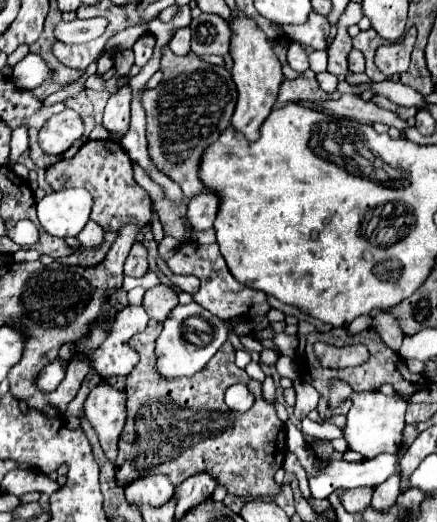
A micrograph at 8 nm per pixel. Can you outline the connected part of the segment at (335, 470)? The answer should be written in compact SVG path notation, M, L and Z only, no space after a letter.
M288 420L284 424L284 432L286 432L286 448L288 452L296 454L300 464L304 466L304 470L308 472L308 480L310 480L310 490L312 490L312 496L322 500L322 498L328 498L336 488L356 488L356 486L370 486L374 488L376 484L382 484L388 476L392 474L398 474L400 480L402 480L402 470L400 470L400 454L378 454L378 458L370 458L370 460L362 460L362 462L346 462L346 460L330 460L330 464L326 468L320 468L320 464L316 462L316 456L310 454L312 448L308 442L304 442L304 436L302 432Z

